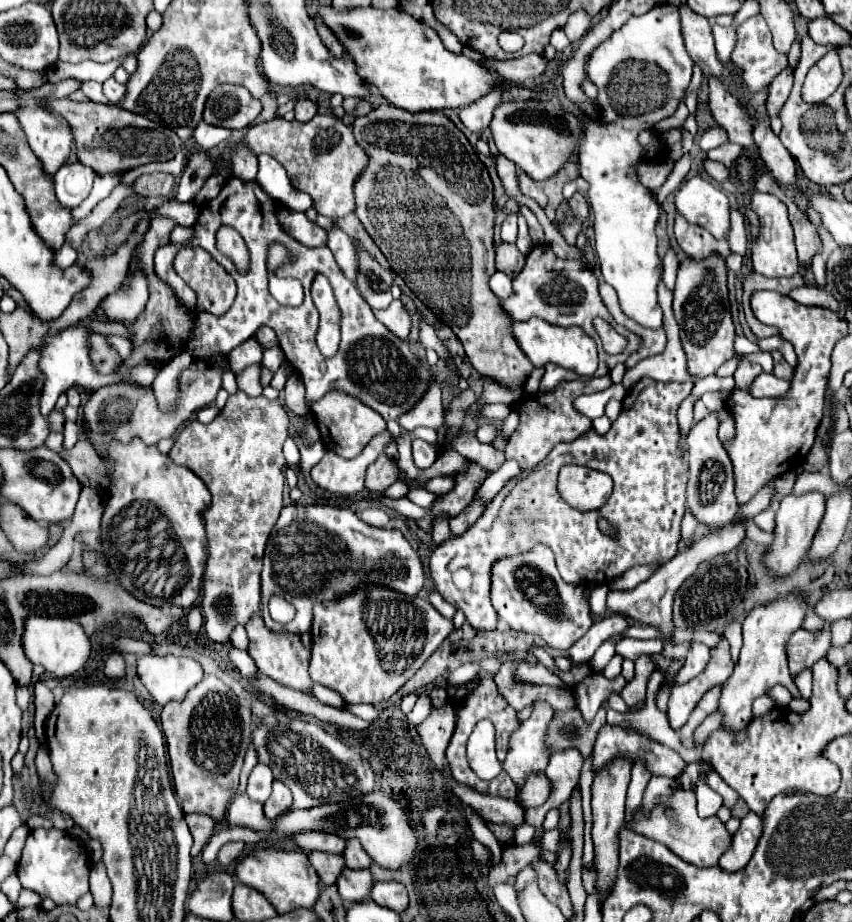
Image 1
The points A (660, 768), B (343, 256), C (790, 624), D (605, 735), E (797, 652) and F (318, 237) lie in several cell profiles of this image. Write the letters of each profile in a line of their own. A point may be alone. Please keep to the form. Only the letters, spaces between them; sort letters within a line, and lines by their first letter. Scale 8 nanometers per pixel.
A D
B
C
E
F

